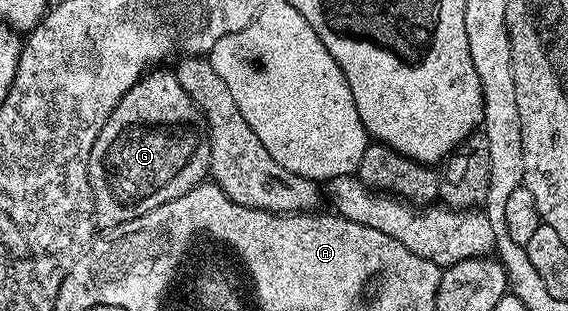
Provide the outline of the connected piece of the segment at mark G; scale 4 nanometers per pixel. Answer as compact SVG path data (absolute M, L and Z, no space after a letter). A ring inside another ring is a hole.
M163 67L156 68L154 71L148 71L144 73L143 80L136 83L136 85L123 96L121 103L117 103L117 107L109 115L105 127L101 127L101 131L93 143L93 151L89 155L89 187L93 187L95 224L100 230L114 231L120 227L126 226L128 223L138 222L139 217L145 215L149 211L153 211L153 207L161 207L161 203L169 203L173 199L185 195L185 191L202 185L204 181L208 180L210 172L211 144L209 143L207 121L203 117L203 112L197 107L197 103L193 99L189 99L185 87L181 87L181 83L177 83L174 72L167 70L166 73Z

